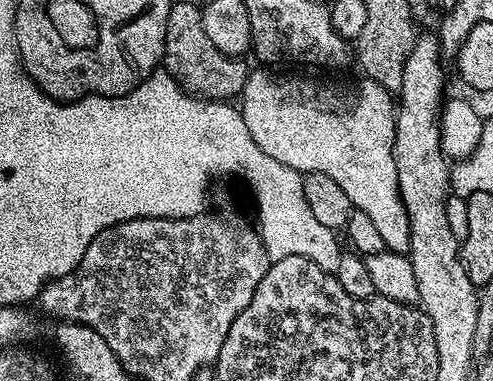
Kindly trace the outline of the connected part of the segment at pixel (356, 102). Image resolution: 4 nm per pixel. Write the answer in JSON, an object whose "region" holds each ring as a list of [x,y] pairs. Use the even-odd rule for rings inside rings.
{"region":[[[279,70],[259,71],[263,72],[248,71],[241,93],[241,111],[245,126],[249,126],[249,134],[253,134],[253,142],[257,142],[269,158],[277,158],[277,162],[301,174],[329,174],[329,178],[349,194],[352,209],[373,218],[381,238],[385,238],[386,251],[406,253],[411,246],[411,235],[407,211],[399,196],[397,162],[393,158],[397,104],[392,93],[366,78],[360,79],[356,88],[334,88],[331,84],[306,80],[303,76],[282,76]]]}

